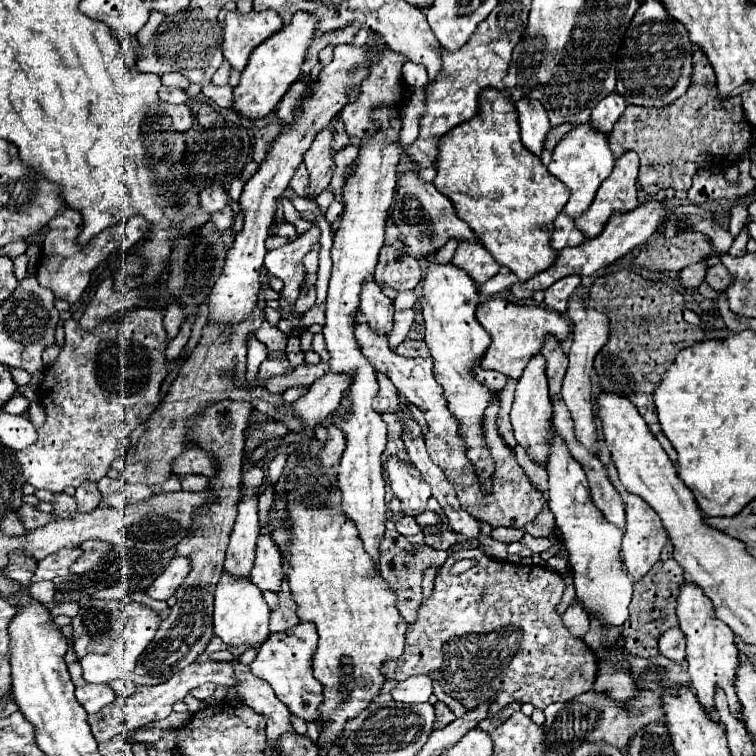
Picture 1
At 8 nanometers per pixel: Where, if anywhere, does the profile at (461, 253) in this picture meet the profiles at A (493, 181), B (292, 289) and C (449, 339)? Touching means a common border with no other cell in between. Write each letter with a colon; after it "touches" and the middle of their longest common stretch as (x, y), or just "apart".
A: touches (490, 254)
B: apart
C: touches (465, 271)

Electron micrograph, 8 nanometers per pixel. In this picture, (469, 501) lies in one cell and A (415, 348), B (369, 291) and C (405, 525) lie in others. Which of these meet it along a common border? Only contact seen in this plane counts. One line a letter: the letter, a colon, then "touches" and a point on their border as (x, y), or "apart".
A: touches (410, 357)
B: touches (370, 326)
C: apart

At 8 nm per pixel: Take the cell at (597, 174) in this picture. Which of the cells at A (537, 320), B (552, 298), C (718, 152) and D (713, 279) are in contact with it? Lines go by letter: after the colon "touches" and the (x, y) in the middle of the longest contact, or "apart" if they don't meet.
A: apart
B: apart
C: touches (610, 149)
D: apart

